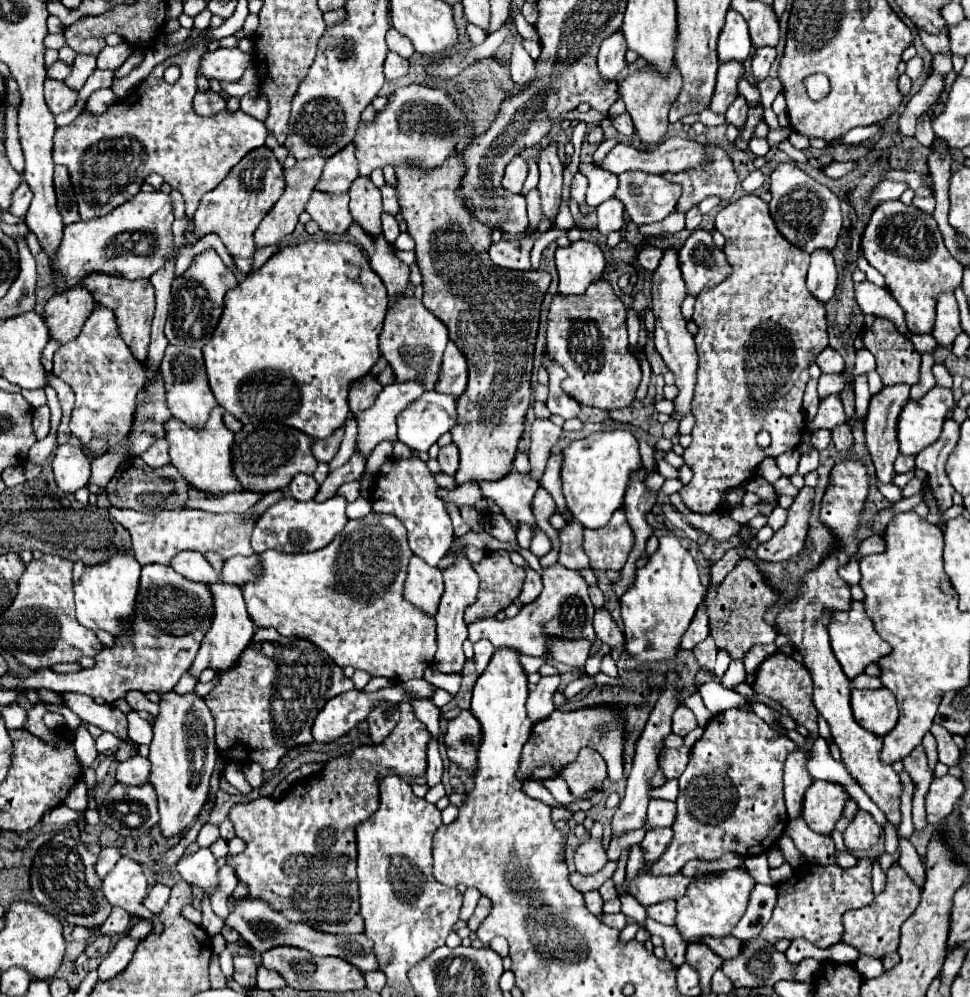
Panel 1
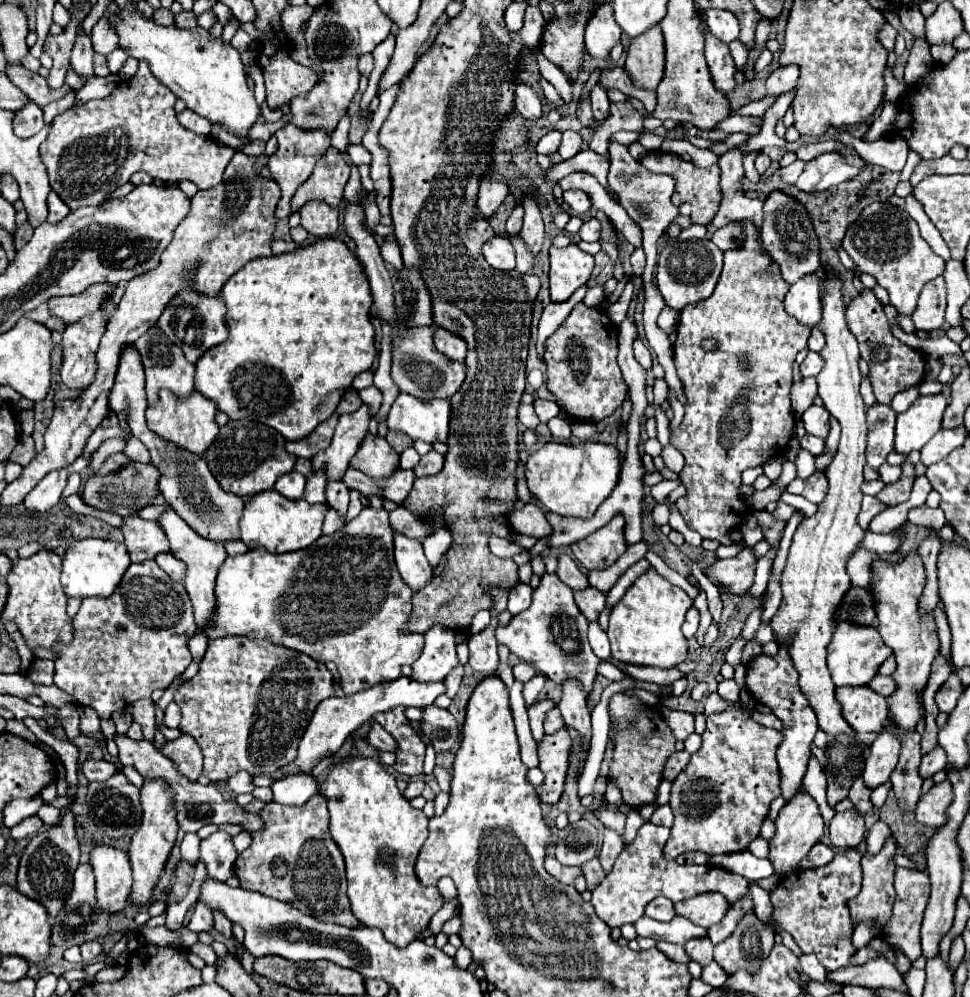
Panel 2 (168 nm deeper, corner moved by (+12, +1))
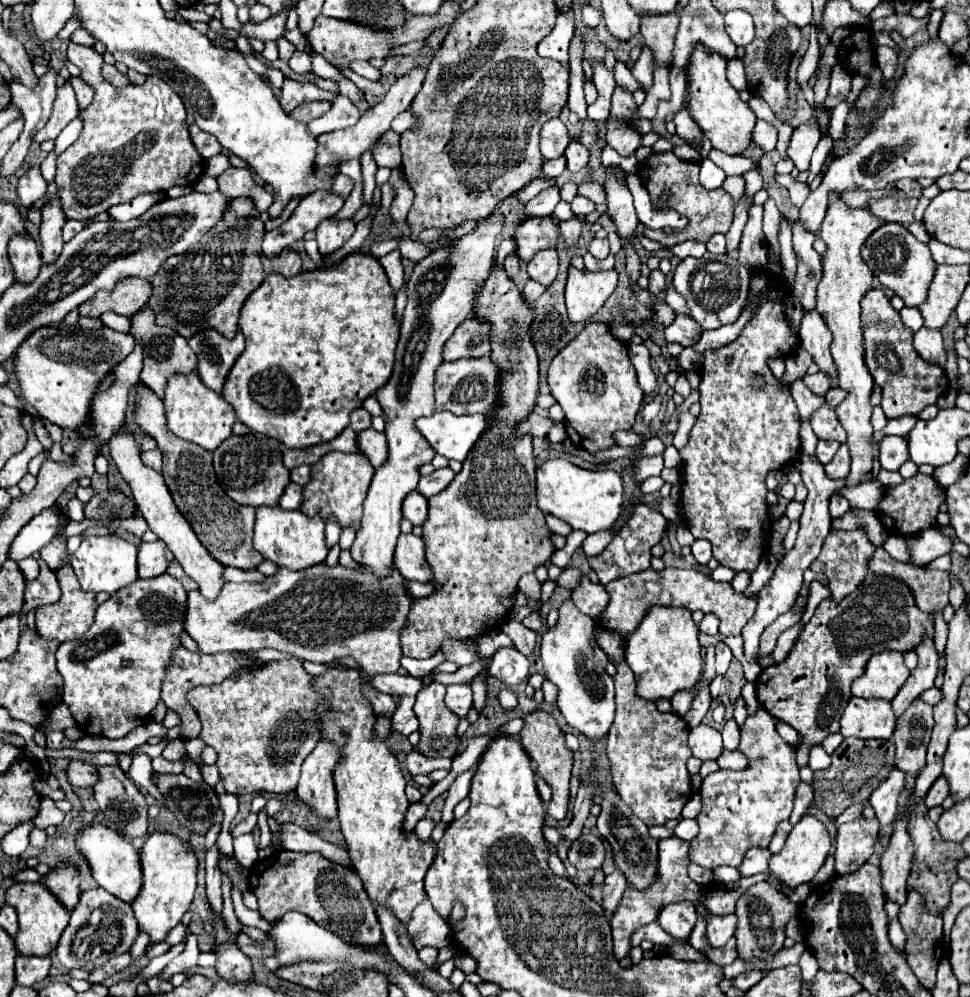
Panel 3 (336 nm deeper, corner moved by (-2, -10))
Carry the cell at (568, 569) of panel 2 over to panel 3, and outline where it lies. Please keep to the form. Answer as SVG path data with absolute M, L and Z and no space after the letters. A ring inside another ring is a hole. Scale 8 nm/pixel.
M566 568L556 580L558 586L574 590L578 586L582 573L578 569Z

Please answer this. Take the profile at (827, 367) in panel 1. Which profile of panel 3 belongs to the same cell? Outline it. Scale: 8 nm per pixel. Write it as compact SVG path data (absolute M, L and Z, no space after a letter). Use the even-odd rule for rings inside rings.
M818 372L814 376L804 376L802 380L808 386L808 390L818 394L818 396L826 396L826 392L830 390L828 388L828 376L824 376L824 372Z

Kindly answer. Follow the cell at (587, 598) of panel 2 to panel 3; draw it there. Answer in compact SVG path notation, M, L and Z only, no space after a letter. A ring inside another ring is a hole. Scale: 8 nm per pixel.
M582 576L576 590L572 590L572 602L580 612L590 616L592 620L598 620L600 612L608 604L608 592L602 584L592 584L588 576Z

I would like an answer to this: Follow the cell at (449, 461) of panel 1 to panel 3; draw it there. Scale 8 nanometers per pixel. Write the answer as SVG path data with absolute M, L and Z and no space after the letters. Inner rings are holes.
M440 468L436 472L432 472L430 476L422 476L420 482L418 482L418 492L424 496L424 498L430 498L438 492L442 492L454 478L454 472L450 468Z

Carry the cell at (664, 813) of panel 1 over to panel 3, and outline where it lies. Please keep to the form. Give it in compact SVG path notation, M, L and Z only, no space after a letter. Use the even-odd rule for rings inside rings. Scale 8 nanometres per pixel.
M680 820L678 826L674 828L674 834L686 842L690 842L692 838L696 838L698 832L698 822L696 820Z

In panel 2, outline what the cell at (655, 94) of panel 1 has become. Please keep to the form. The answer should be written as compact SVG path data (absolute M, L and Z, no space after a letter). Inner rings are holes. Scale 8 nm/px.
M658 25L654 29L650 29L650 33L646 33L646 37L640 37L638 41L630 43L624 71L638 89L656 91L656 87L660 85L662 75L664 75L664 41L662 41L662 31L658 29Z

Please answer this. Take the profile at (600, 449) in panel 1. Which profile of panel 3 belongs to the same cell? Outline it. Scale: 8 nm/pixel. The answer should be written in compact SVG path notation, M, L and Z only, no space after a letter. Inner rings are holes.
M546 460L536 468L538 508L588 534L608 530L622 512L622 478L614 470L584 470L568 460Z

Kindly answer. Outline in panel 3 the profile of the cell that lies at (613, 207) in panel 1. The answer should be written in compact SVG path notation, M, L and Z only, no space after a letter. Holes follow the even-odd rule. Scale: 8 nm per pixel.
M594 238L594 240L590 242L590 246L588 246L588 252L590 252L594 258L604 260L604 258L610 254L610 250L608 250L608 240L606 240L606 238L604 238L604 240Z

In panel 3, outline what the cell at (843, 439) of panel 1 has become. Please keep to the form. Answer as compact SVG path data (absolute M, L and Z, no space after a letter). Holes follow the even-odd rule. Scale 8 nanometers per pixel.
M822 404L818 410L814 410L814 414L810 416L810 424L814 428L814 434L820 440L836 440L836 442L844 442L844 428L838 422L836 410L830 404Z

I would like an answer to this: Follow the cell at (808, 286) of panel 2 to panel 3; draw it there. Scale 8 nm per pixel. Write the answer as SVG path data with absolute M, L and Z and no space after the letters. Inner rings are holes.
M816 310L804 312L804 320L800 324L800 346L812 356L818 370L830 376L832 388L838 388L836 364L830 356L830 340L832 334L828 332L824 320L820 320L820 314Z

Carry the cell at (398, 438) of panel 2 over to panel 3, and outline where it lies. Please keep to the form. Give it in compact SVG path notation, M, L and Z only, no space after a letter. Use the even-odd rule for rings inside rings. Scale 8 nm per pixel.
M494 212L490 218L480 222L472 236L464 236L450 246L436 248L430 256L420 260L410 276L408 304L402 318L394 372L388 384L376 392L376 400L380 402L386 418L384 434L388 440L388 458L382 466L376 468L368 496L364 500L362 530L356 534L356 540L350 548L352 558L362 566L368 566L376 578L390 576L392 554L396 538L400 536L402 502L412 490L416 490L420 480L420 466L430 464L436 454L428 440L424 440L424 436L418 432L414 422L436 412L434 374L444 362L442 348L454 334L454 328L470 316L474 300L490 276L494 266L494 240L500 234L502 224L504 216Z

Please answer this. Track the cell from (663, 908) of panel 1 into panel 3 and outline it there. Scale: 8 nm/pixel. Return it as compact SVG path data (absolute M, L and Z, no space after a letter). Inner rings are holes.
M668 904L660 916L658 916L660 926L676 940L688 942L690 932L696 924L696 906L694 904Z

